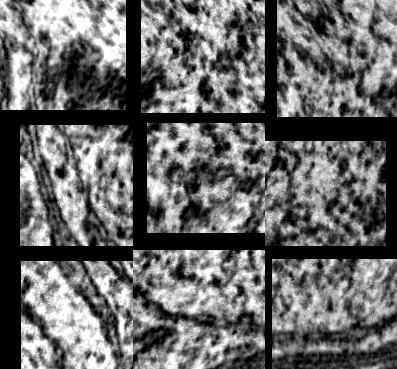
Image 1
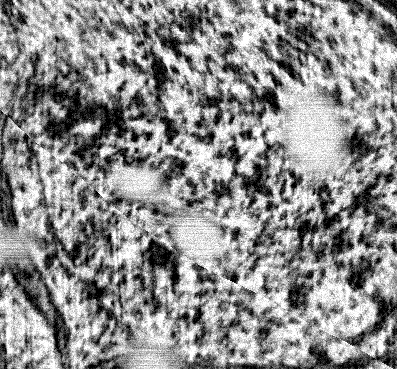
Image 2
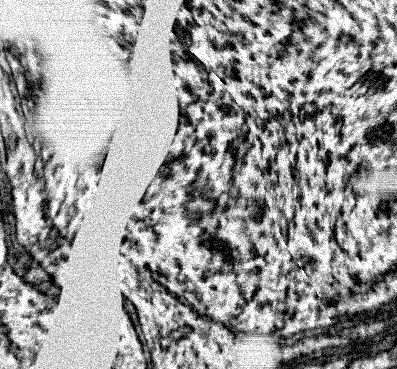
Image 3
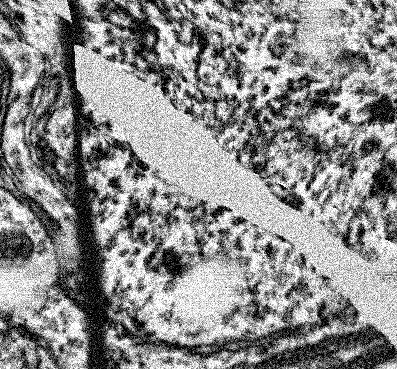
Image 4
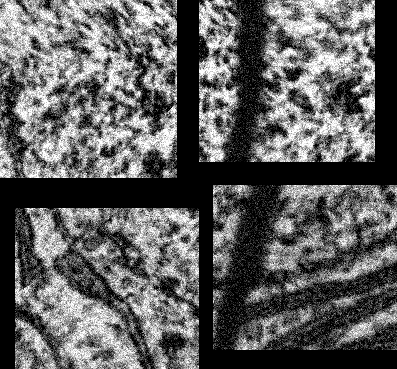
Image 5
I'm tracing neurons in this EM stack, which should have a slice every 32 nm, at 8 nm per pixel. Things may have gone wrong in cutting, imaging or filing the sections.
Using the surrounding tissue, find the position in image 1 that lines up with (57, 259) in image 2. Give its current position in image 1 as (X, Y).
(102, 241)

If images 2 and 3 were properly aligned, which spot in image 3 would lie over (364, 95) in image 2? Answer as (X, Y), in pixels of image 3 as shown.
(386, 35)

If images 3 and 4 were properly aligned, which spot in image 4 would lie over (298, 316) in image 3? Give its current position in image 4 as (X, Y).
(270, 317)

